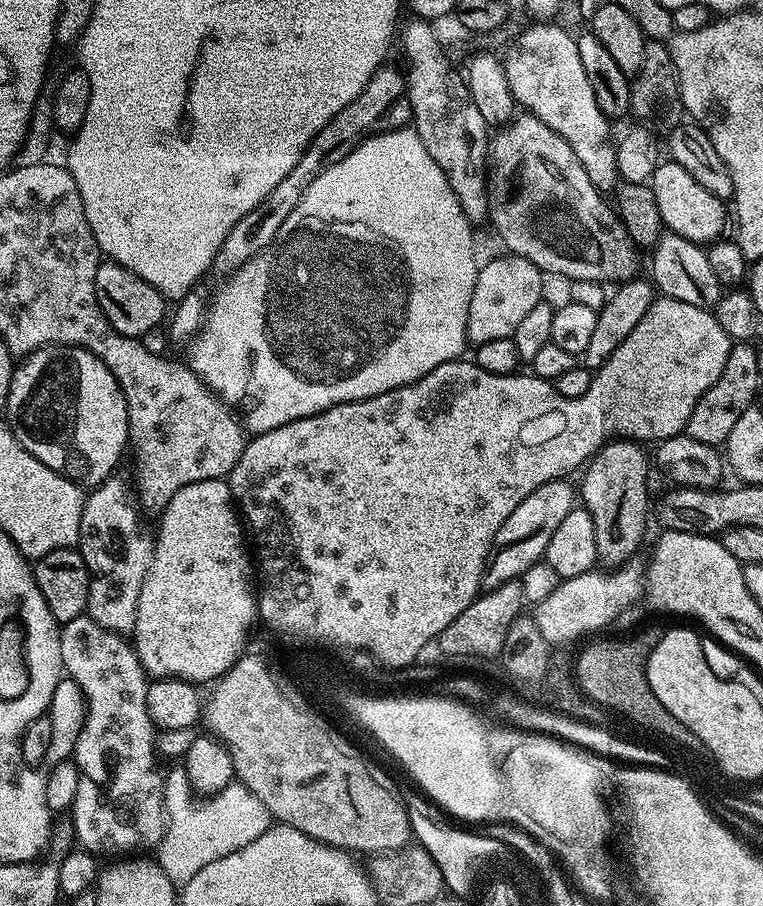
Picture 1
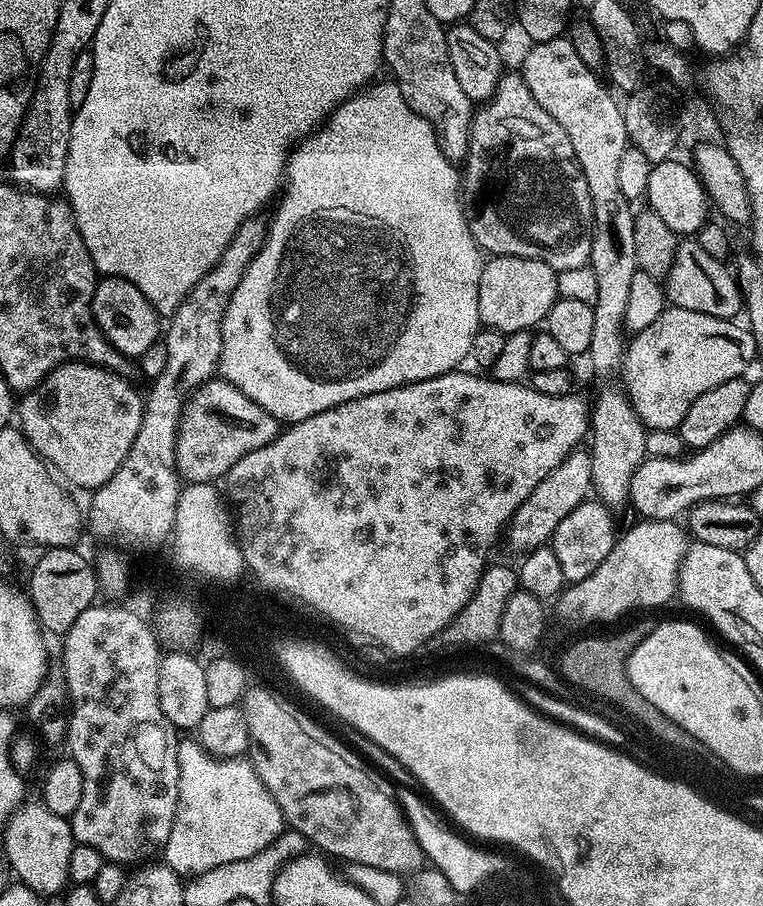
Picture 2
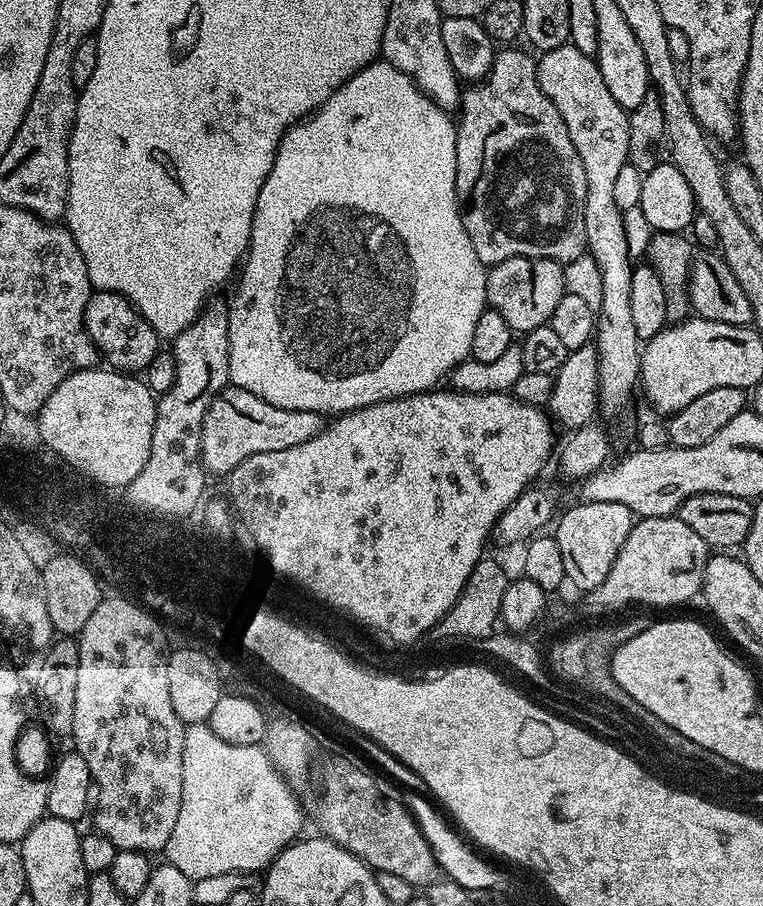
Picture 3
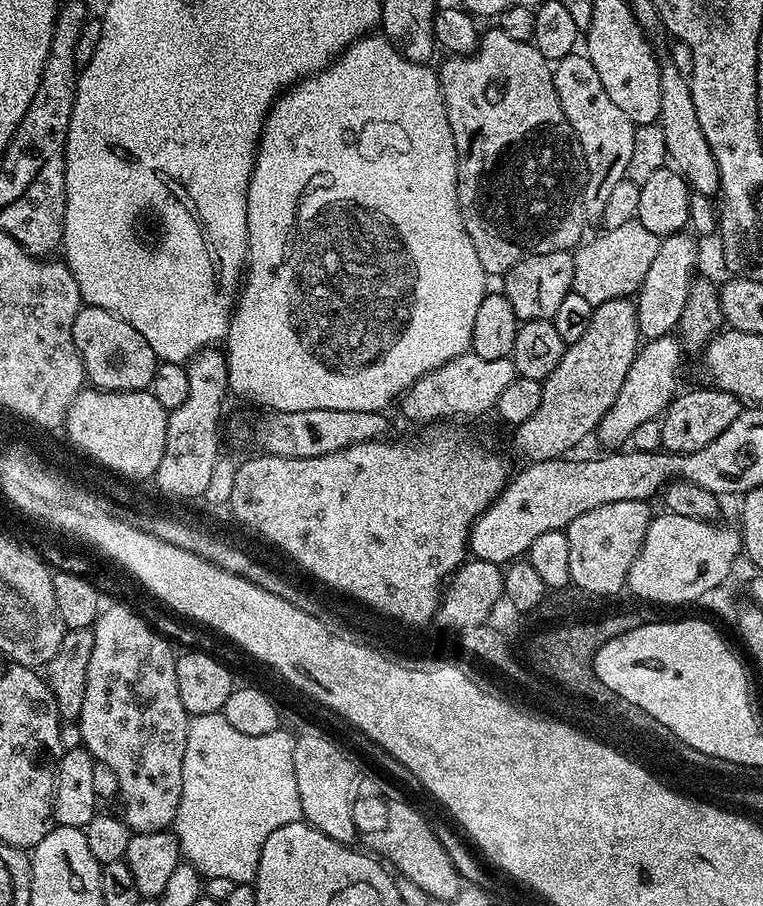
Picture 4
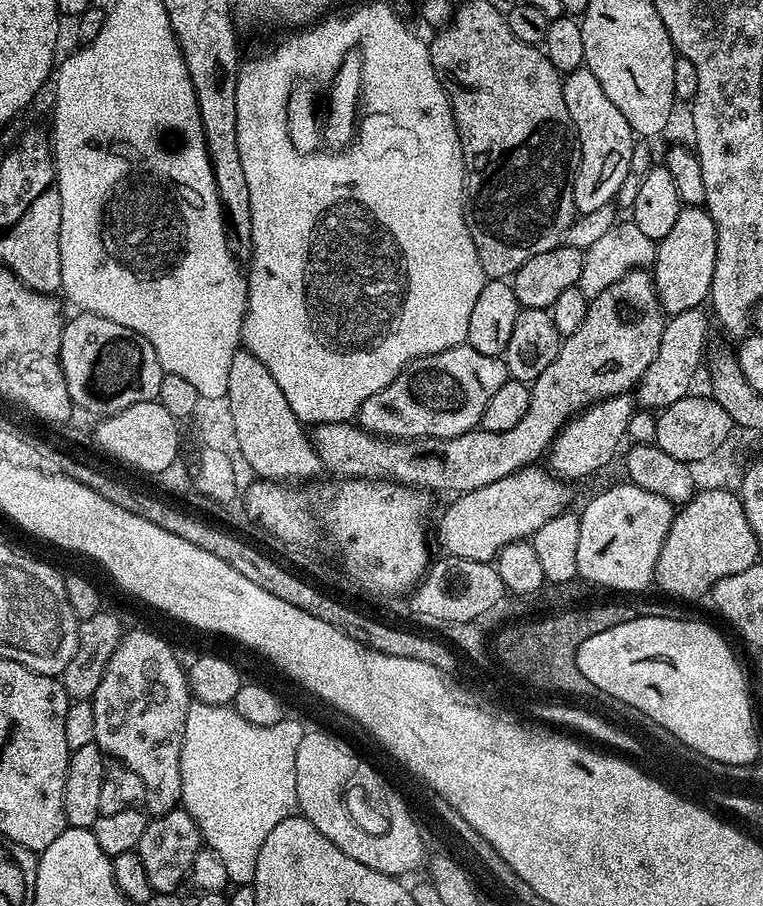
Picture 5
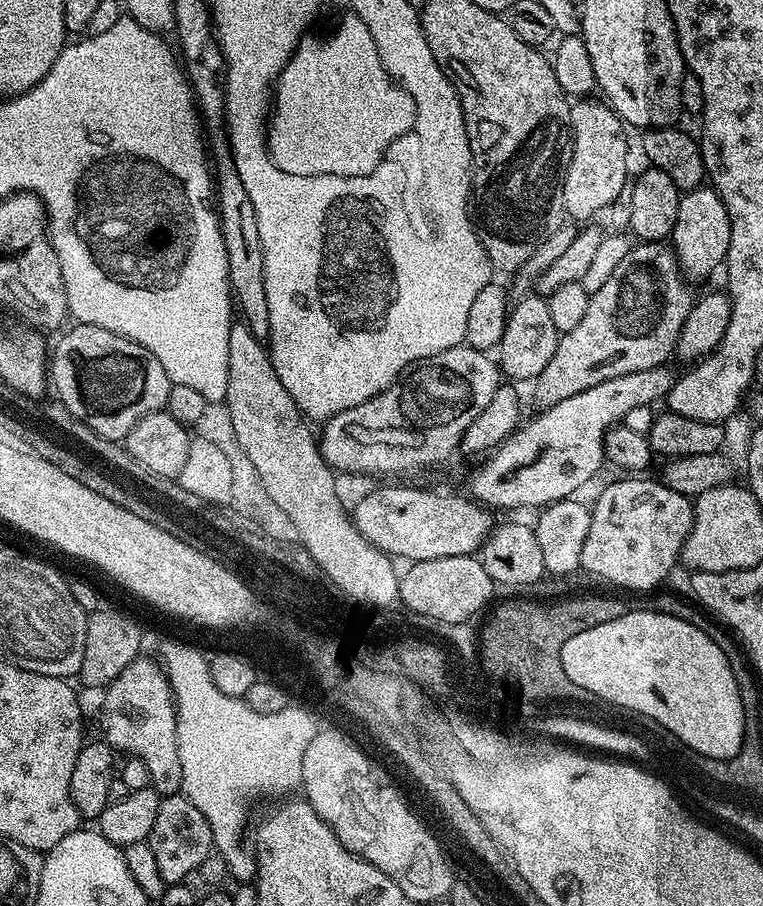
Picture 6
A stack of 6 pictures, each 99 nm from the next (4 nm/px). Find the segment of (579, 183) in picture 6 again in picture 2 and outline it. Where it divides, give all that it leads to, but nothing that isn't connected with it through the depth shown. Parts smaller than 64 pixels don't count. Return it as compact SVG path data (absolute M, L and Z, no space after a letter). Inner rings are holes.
M567 38L533 43L531 47L522 67L526 86L530 94L534 94L534 102L566 130L590 190L594 210L590 267L597 278L598 298L592 305L594 334L590 337L586 360L598 371L608 372L611 368L619 369L624 359L626 301L630 298L630 278L638 271L634 254L634 208L618 182L622 154L630 147L624 114L621 105L618 102L616 105L611 96L609 85L603 79L600 81L596 77L599 75L578 58L578 50L574 50ZM623 391L604 392L597 398L590 412L590 455L592 458L592 486L601 504L617 510L629 503L634 470L646 458L648 432L638 418Z

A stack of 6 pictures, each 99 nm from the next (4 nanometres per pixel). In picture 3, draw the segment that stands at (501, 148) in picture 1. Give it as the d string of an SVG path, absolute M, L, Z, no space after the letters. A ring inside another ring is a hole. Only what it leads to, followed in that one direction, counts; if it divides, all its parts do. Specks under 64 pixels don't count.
M504 46L495 53L493 66L488 72L487 79L473 83L463 89L458 109L458 123L456 124L456 204L460 208L462 226L474 246L480 261L491 266L498 262L506 262L506 258L515 256L541 256L547 260L567 262L585 255L586 218L584 217L584 203L586 202L586 170L582 166L582 158L578 158L578 150L574 150L574 142L570 142L570 130L566 130L566 122L562 122L562 114L546 98L542 86L538 82L536 60L528 57L520 46Z

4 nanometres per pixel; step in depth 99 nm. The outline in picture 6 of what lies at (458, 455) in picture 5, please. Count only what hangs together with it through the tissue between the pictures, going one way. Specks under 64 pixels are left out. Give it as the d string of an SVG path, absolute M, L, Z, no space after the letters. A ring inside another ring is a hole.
M633 243L610 278L596 293L589 295L586 315L578 321L574 330L561 335L554 358L550 358L546 370L536 377L534 387L539 407L546 409L558 402L566 402L566 398L574 398L574 394L582 394L582 390L590 390L590 386L598 386L598 382L606 382L606 378L618 378L618 374L634 374L634 370L650 370L667 365L668 359L673 359L680 331L694 303L694 295L688 287L689 281L681 272L676 254L667 243Z

